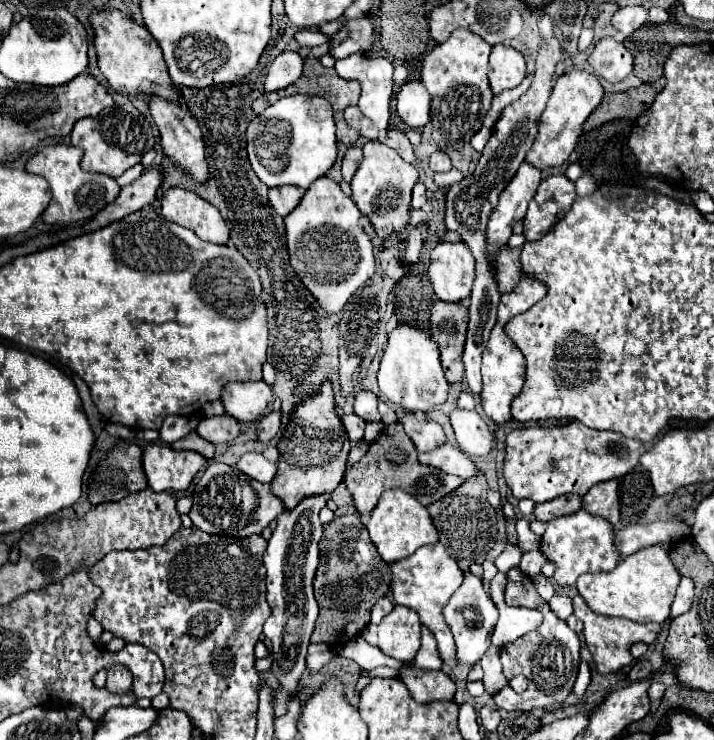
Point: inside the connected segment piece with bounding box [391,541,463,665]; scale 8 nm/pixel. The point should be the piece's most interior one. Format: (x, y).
(424, 582)

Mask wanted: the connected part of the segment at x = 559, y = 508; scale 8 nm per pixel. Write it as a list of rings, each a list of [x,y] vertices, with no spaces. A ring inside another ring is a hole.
[[[567,495],[567,497],[557,497],[557,499],[551,499],[551,501],[535,505],[535,517],[539,521],[547,523],[551,519],[557,519],[557,517],[563,517],[563,515],[571,515],[571,513],[575,513],[579,509],[581,509],[581,497]]]

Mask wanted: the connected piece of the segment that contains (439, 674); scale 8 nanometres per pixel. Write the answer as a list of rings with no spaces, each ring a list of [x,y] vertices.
[[[405,665],[399,675],[407,685],[411,697],[419,703],[451,701],[455,695],[455,683],[443,671],[427,671],[415,665]]]

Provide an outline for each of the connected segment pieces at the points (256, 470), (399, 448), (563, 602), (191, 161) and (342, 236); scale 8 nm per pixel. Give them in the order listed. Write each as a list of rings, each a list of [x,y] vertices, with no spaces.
[[[245,453],[237,461],[237,469],[245,473],[247,477],[261,481],[261,483],[271,483],[275,473],[277,473],[277,463],[267,461],[261,453]]]
[[[399,423],[385,427],[381,431],[381,437],[375,443],[371,443],[371,449],[367,451],[367,455],[359,463],[355,463],[351,469],[347,469],[347,473],[345,473],[345,485],[347,485],[349,493],[353,495],[355,507],[361,515],[369,513],[377,505],[381,493],[387,489],[393,489],[393,487],[405,489],[407,493],[415,495],[423,505],[429,505],[429,503],[443,499],[447,493],[455,491],[463,483],[465,483],[463,477],[447,475],[431,465],[421,465],[417,461],[417,449],[415,449],[413,441],[405,435],[403,425],[399,425]]]
[[[555,595],[551,601],[549,601],[549,607],[551,611],[559,617],[559,619],[567,619],[571,613],[573,613],[573,605],[571,605],[571,599],[567,595]]]
[[[151,97],[149,99],[149,113],[153,115],[159,133],[161,133],[161,147],[165,151],[165,155],[169,155],[173,159],[173,163],[185,167],[185,171],[195,179],[195,181],[207,181],[209,171],[207,171],[207,163],[205,163],[205,143],[203,143],[203,135],[199,129],[197,119],[183,109],[179,103],[173,101],[165,101],[161,97]]]
[[[319,177],[301,203],[285,217],[289,263],[327,313],[339,313],[349,297],[375,273],[373,243],[359,225],[359,217],[361,211],[355,201],[329,177]]]

